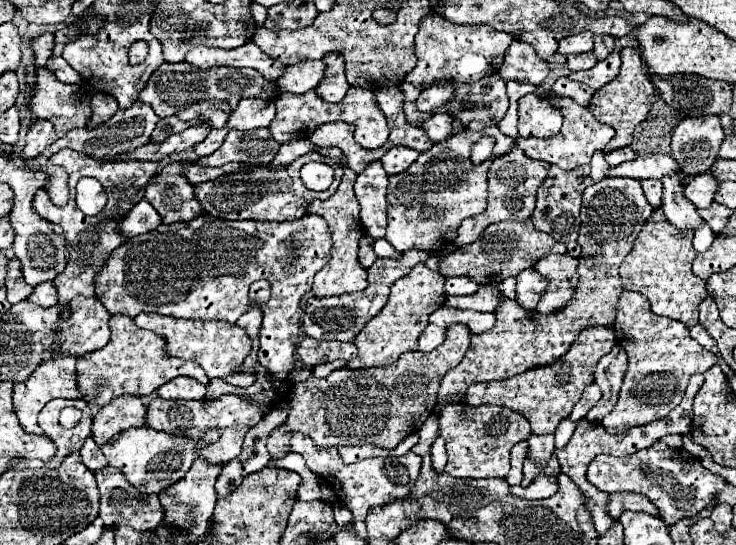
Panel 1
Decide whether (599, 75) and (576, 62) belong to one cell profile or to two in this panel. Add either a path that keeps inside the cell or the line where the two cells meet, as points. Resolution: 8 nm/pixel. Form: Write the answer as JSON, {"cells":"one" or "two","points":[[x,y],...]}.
{"cells":"two","points":[[570,72],[591,70],[593,67],[595,67],[595,65],[597,65],[598,60]]}

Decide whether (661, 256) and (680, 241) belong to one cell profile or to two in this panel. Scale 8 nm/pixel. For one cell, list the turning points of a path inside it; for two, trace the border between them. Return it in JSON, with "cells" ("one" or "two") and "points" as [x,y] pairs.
{"cells":"one","points":[[671,249]]}

